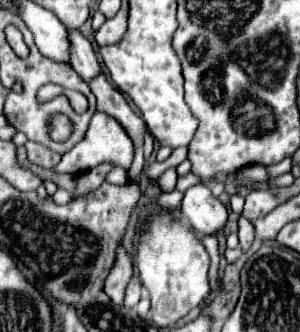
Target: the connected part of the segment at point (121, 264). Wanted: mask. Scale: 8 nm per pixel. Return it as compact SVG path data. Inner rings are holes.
M119 242L119 248L117 248L117 258L115 258L115 264L105 280L105 294L113 300L113 304L121 306L123 304L123 296L125 296L125 286L129 282L129 268L133 268L133 262L123 246L123 242Z

